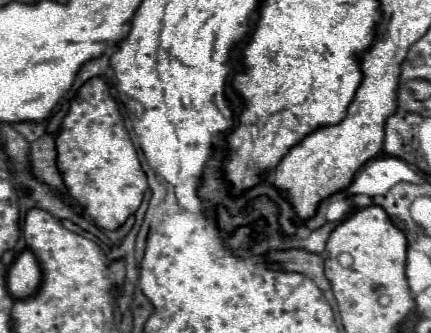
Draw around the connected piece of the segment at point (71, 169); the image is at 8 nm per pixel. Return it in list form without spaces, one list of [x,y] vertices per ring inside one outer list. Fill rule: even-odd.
[[[104,79],[84,83],[76,93],[76,99],[70,101],[70,111],[62,121],[56,147],[58,167],[70,195],[94,219],[96,225],[116,230],[124,224],[128,215],[136,213],[143,193],[148,189],[146,173],[142,171],[136,149],[132,149],[130,135],[124,129],[124,121],[116,101],[108,93]],[[105,215],[120,215],[120,218]]]

